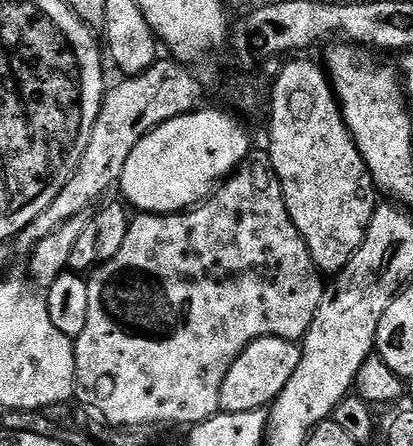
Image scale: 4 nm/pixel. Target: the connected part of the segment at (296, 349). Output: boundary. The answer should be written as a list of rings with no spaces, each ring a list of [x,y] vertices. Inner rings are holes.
[[[263,337],[250,343],[250,347],[246,347],[246,351],[242,351],[242,355],[232,362],[230,371],[226,371],[226,379],[222,379],[220,412],[241,413],[271,406],[296,370],[300,350],[299,344],[281,337]]]

